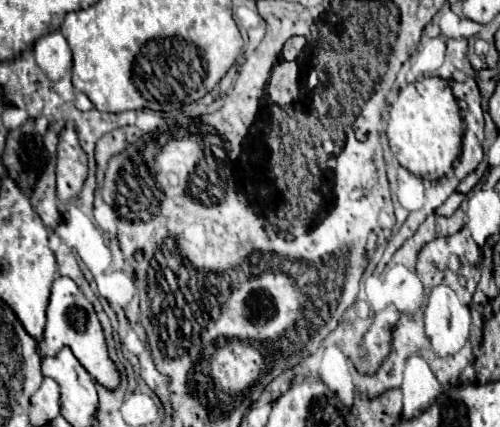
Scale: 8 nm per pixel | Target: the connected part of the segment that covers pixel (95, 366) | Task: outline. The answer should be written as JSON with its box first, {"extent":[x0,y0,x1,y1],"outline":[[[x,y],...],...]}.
{"extent":[42,277,120,389],"outline":[[[56,277],[52,283],[52,293],[50,293],[50,303],[46,309],[46,327],[42,335],[42,353],[44,355],[56,355],[62,347],[70,347],[76,359],[82,363],[82,367],[108,389],[118,387],[120,373],[116,371],[114,363],[108,359],[106,343],[104,343],[104,333],[100,327],[100,321],[94,313],[92,303],[82,295],[78,285],[70,277]]]}

